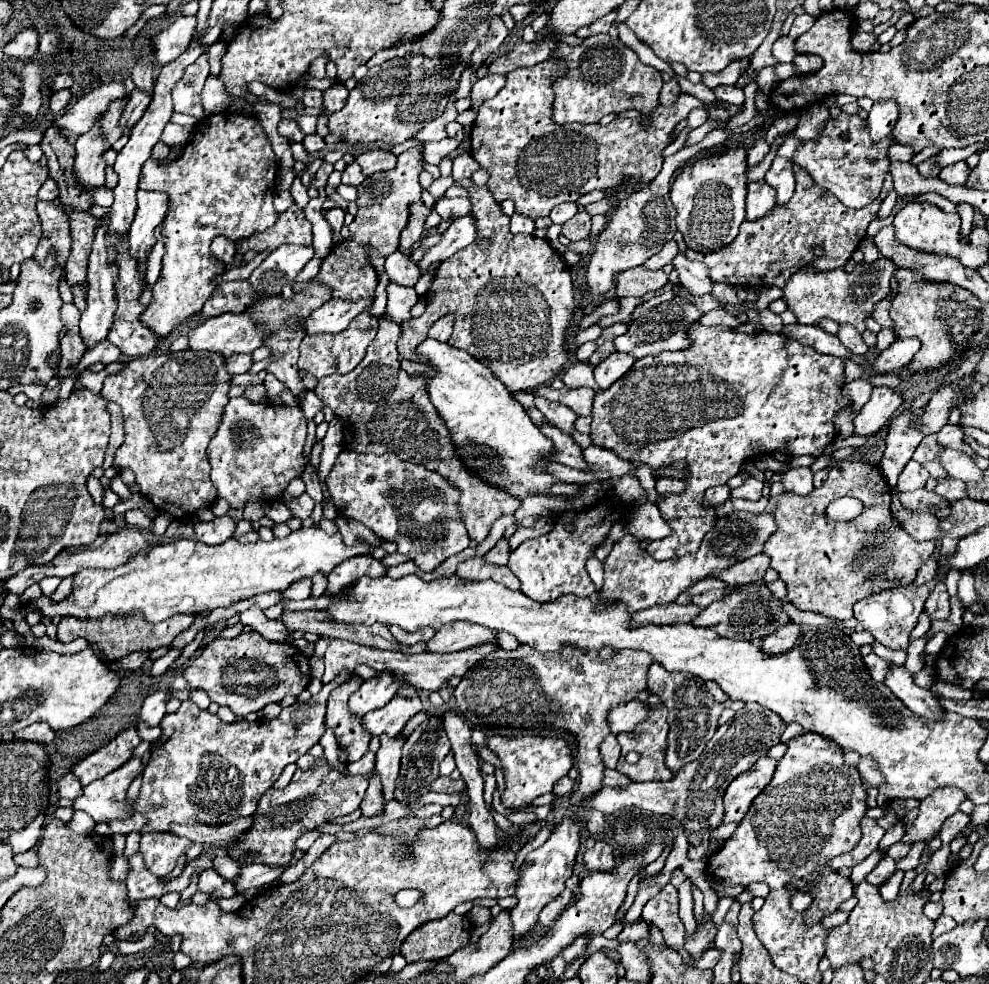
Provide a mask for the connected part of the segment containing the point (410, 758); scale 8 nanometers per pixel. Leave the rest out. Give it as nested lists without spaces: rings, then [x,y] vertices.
[[[433,714],[425,724],[417,726],[415,732],[409,736],[409,740],[403,746],[403,758],[401,758],[401,772],[397,778],[397,788],[395,788],[395,800],[403,806],[409,806],[417,802],[423,794],[427,794],[433,784],[433,780],[439,778],[439,764],[441,760],[449,754],[451,744],[449,738],[443,730],[443,722],[437,714]]]

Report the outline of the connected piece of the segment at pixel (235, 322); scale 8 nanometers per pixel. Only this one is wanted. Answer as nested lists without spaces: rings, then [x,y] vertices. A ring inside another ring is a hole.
[[[221,314],[205,318],[187,332],[191,350],[209,350],[221,356],[235,352],[251,354],[263,342],[263,332],[251,322],[249,314]]]

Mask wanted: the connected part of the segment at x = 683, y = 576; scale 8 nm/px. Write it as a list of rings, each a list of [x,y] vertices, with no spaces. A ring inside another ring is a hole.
[[[733,512],[715,522],[713,530],[703,538],[701,548],[695,554],[689,554],[683,558],[671,558],[663,562],[651,558],[649,552],[641,548],[639,538],[625,534],[619,542],[615,542],[611,554],[603,560],[605,582],[597,590],[597,594],[605,598],[605,604],[615,604],[617,600],[621,600],[621,604],[625,604],[629,612],[651,608],[655,604],[673,602],[683,590],[687,590],[697,580],[703,580],[711,576],[715,570],[725,570],[733,566],[735,562],[741,562],[749,556],[759,554],[763,548],[763,542],[773,532],[775,532],[775,522],[771,514]]]

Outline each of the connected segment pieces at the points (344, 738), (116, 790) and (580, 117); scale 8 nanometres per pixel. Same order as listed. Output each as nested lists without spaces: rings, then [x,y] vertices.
[[[353,676],[345,684],[337,686],[327,700],[325,726],[335,732],[339,746],[345,748],[345,752],[349,752],[349,762],[359,760],[367,752],[367,746],[371,740],[369,732],[365,732],[365,728],[361,726],[361,718],[353,716],[347,708],[349,696],[361,686],[361,682],[363,678]]]
[[[129,758],[121,768],[113,770],[109,776],[85,786],[83,794],[73,800],[73,808],[87,812],[95,822],[127,820],[131,812],[125,800],[125,792],[141,770],[141,760]]]
[[[595,34],[585,38],[579,46],[559,42],[551,58],[565,60],[567,64],[567,74],[553,80],[555,124],[599,122],[605,114],[611,114],[611,108],[637,108],[641,114],[649,116],[653,112],[653,104],[657,104],[663,86],[661,72],[641,64],[637,54],[629,50],[619,38]]]

